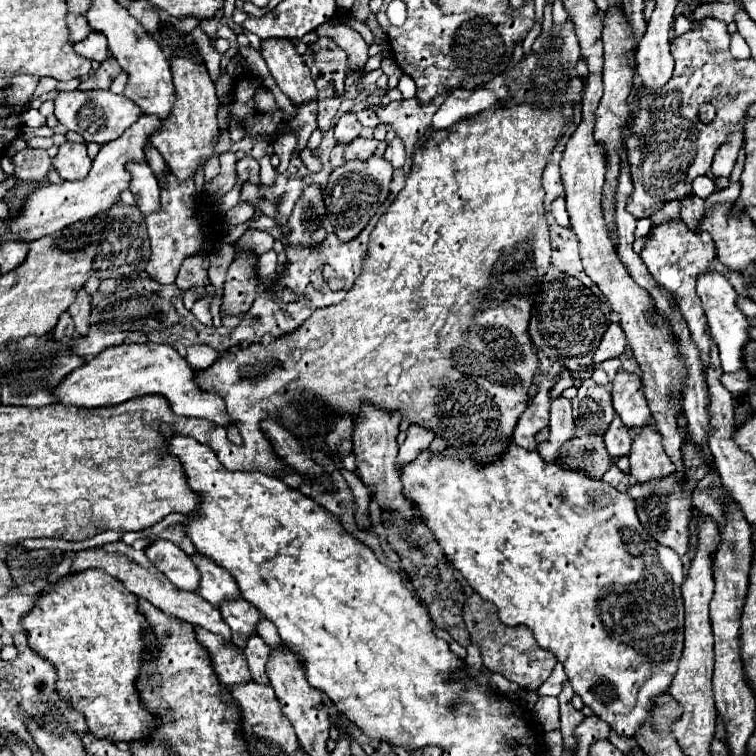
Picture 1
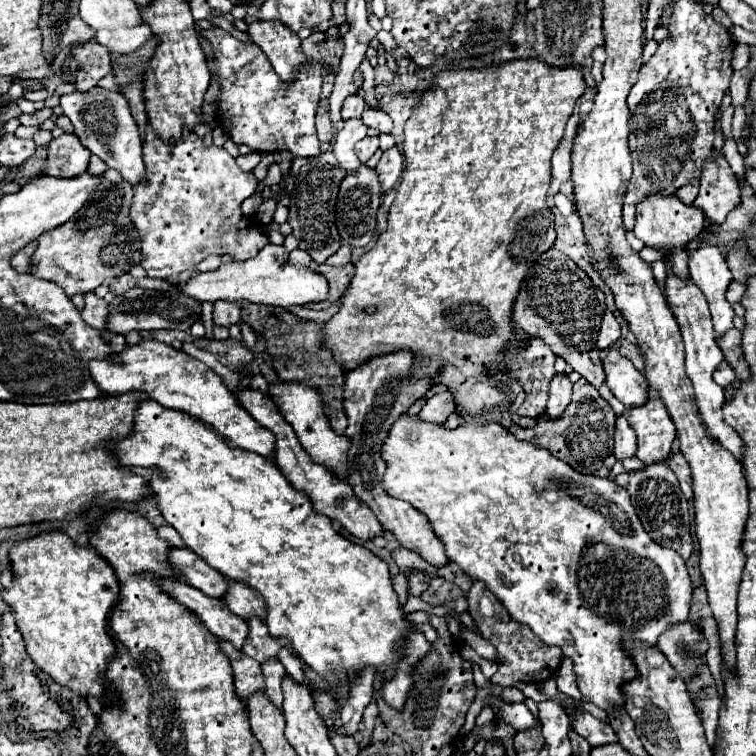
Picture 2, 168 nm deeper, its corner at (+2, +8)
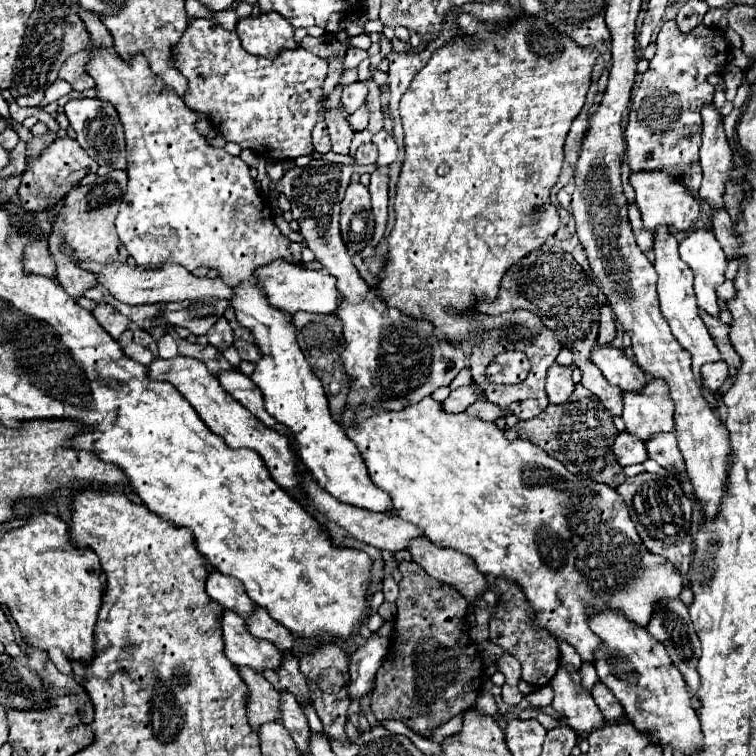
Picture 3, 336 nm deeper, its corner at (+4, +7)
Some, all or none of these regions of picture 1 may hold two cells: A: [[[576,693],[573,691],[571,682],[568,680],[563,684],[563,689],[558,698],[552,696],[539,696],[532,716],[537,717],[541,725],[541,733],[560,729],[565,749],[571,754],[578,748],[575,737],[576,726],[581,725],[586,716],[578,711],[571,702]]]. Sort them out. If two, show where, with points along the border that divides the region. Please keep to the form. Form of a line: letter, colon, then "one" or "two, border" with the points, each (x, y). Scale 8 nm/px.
A: two, border (558, 698), (559, 713), (560, 728)

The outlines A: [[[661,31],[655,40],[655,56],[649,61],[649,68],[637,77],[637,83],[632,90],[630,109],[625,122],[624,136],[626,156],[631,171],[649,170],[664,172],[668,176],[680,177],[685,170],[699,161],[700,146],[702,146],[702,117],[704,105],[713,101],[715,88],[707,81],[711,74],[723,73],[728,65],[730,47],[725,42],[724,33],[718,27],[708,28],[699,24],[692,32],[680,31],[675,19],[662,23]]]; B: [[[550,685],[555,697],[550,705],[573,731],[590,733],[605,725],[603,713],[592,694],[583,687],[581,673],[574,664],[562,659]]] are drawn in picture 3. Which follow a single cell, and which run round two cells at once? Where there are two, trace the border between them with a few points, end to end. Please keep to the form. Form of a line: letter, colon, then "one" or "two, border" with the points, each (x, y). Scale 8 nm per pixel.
A: one
B: one

